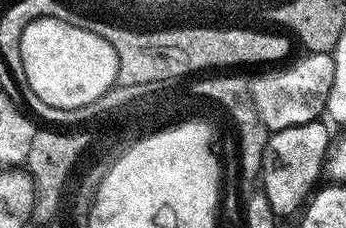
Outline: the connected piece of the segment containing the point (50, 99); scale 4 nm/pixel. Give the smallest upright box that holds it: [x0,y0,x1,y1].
[20,18,118,108]

